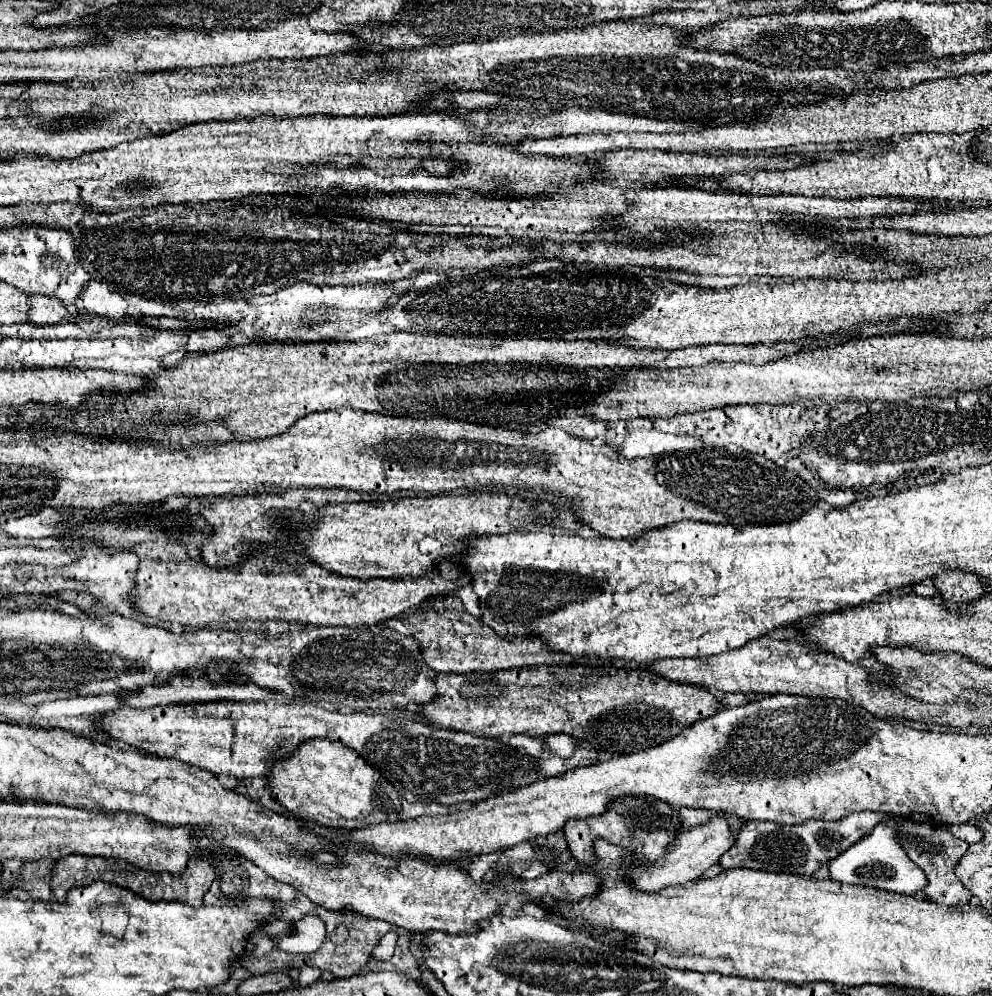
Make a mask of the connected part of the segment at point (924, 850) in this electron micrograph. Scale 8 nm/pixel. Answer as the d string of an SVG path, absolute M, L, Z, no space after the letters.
M895 818L897 820L897 840L899 844L905 848L907 856L925 872L929 884L923 890L923 894L937 904L945 904L945 906L965 906L969 904L972 898L971 892L957 880L955 876L955 866L959 864L961 856L967 852L969 844L955 838L947 826L931 826L931 824L917 824L913 820L905 820L905 818Z

